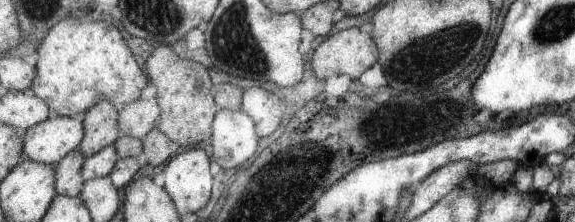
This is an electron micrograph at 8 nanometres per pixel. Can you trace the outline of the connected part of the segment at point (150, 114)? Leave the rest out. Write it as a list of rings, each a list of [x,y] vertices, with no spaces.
[[[154,99],[141,100],[128,104],[120,109],[119,130],[122,136],[143,139],[160,122],[163,109],[159,101]]]

